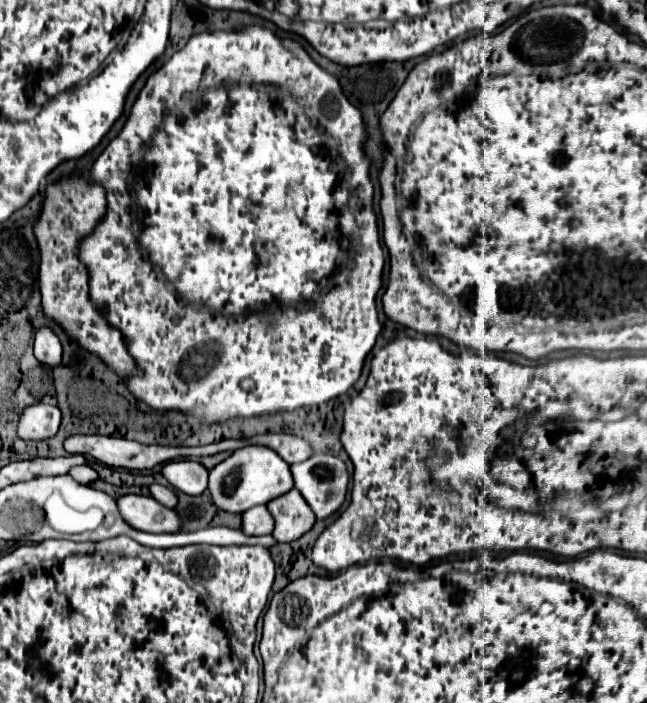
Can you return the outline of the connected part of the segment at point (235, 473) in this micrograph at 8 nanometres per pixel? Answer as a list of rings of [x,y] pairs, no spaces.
[[[246,446],[236,450],[224,462],[214,466],[208,478],[208,490],[216,508],[232,514],[242,514],[252,506],[268,504],[270,500],[290,492],[292,486],[290,466],[274,450],[264,446]]]

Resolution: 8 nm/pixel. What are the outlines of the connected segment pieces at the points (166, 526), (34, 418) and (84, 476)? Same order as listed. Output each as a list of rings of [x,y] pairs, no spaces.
[[[126,494],[116,498],[122,518],[142,532],[176,532],[180,528],[178,514],[170,508],[162,508],[150,496]]]
[[[36,402],[26,406],[18,420],[18,436],[22,440],[44,440],[58,432],[60,410],[52,404]]]
[[[86,464],[70,468],[70,472],[68,472],[68,474],[70,474],[76,482],[80,482],[80,484],[90,484],[90,482],[94,482],[94,480],[98,478],[96,470],[94,470],[94,468],[90,468],[90,466],[86,466]]]

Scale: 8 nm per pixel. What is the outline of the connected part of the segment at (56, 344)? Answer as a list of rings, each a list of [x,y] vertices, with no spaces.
[[[42,326],[34,338],[34,356],[48,366],[58,366],[62,360],[62,344],[52,328]]]

